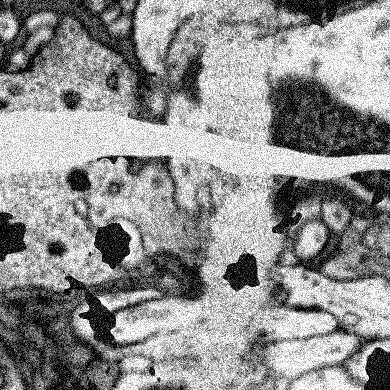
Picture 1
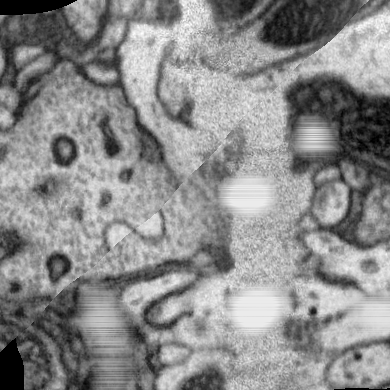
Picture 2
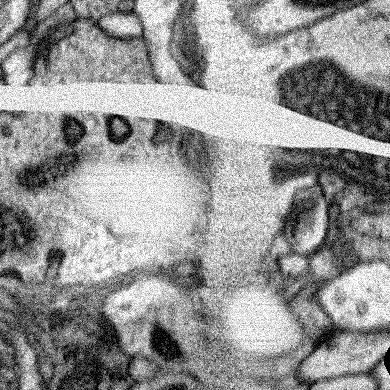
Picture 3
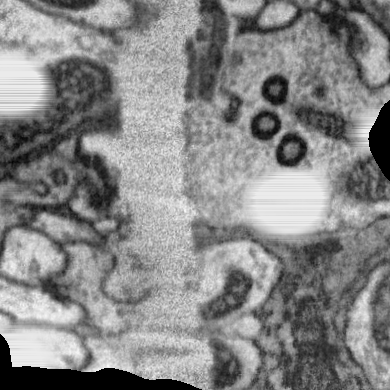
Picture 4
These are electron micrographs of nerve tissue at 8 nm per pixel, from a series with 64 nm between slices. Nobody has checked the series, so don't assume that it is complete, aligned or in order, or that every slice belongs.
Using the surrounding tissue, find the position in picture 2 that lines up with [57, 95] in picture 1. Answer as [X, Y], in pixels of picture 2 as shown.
[49, 146]

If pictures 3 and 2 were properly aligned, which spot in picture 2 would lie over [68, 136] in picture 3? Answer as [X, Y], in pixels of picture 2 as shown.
[62, 156]

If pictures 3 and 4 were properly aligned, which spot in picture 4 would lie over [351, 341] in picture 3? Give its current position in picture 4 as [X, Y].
[44, 297]

